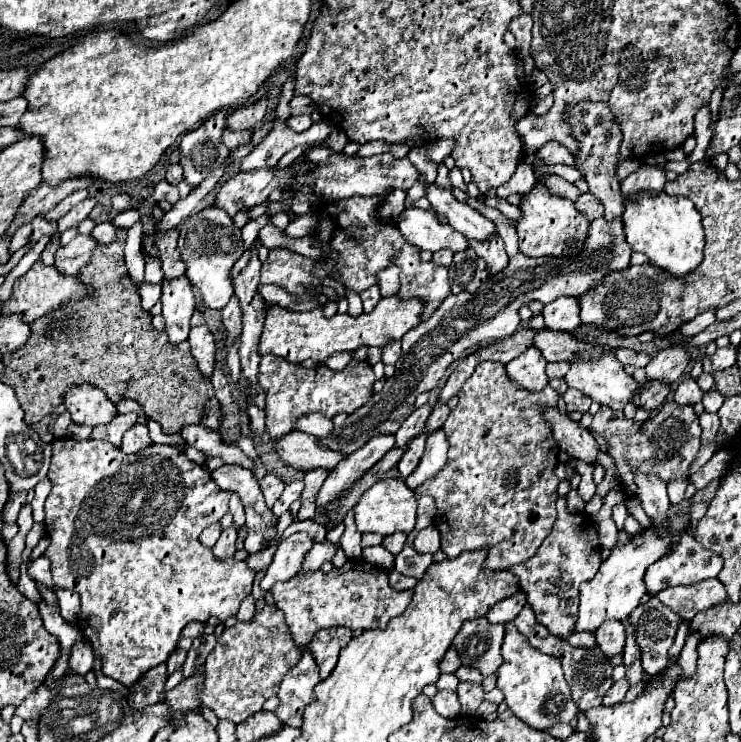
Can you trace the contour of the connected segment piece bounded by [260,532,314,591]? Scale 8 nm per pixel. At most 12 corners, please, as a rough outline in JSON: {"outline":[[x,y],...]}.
{"outline":[[306,532],[282,539],[260,587],[298,573],[314,541]]}

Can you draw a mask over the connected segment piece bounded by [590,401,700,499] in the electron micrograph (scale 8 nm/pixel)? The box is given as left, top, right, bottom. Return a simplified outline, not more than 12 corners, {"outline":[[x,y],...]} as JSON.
{"outline":[[666,401],[642,423],[600,407],[620,487],[636,473],[686,479],[700,449],[698,415]]}

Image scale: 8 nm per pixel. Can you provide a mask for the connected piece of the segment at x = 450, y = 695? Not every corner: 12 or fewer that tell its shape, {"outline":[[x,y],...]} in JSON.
{"outline":[[438,691],[432,705],[440,715],[460,715],[456,691]]}

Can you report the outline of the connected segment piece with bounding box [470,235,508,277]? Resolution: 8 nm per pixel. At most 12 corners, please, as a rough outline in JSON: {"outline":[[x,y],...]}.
{"outline":[[498,235],[470,247],[488,265],[490,277],[506,269],[508,255]]}

